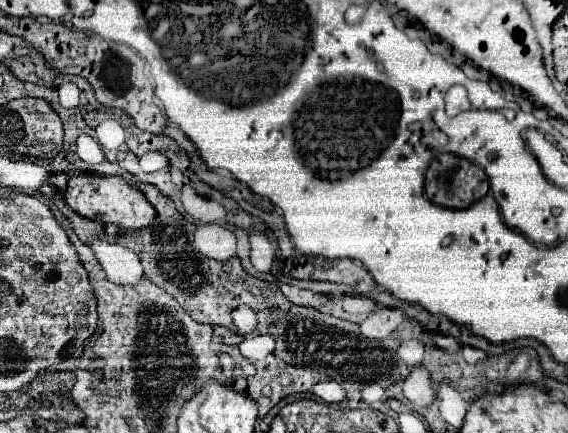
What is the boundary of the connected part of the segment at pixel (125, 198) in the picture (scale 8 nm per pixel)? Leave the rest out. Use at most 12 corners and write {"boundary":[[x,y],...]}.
{"boundary":[[68,174],[66,204],[122,230],[154,208],[122,176]]}

